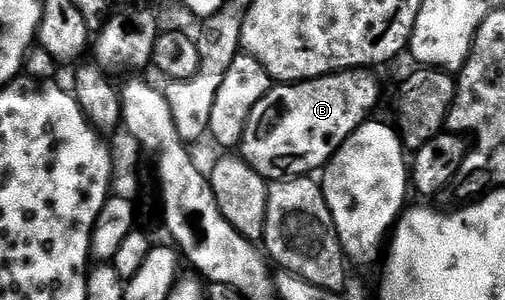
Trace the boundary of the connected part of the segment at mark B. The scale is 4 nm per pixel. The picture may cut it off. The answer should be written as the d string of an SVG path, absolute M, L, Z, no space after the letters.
M359 67L356 69L341 69L335 73L327 73L324 77L315 77L309 81L294 81L291 83L273 84L272 90L262 99L262 103L258 103L258 107L254 107L254 111L250 111L250 119L246 119L246 131L242 135L238 146L239 156L250 167L254 167L254 171L258 171L258 175L262 175L269 182L283 181L286 177L303 177L312 175L323 170L324 166L332 160L332 156L338 151L338 147L342 147L345 139L361 125L363 121L369 120L373 116L372 108L380 101L380 81L375 77L373 70L368 67Z

